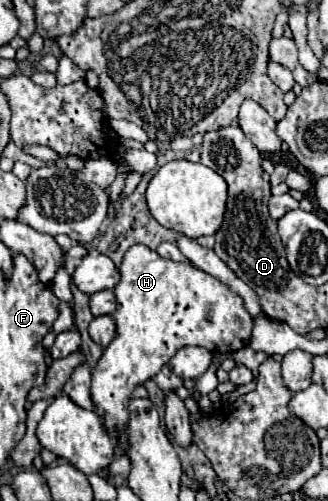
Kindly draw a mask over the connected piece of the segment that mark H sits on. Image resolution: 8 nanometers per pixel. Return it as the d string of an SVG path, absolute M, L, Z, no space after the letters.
M133 245L125 253L119 271L121 281L113 289L117 301L117 309L113 313L117 335L103 349L103 355L91 373L93 375L91 399L101 413L101 423L105 431L115 443L115 455L125 455L125 449L119 443L119 429L125 429L125 423L129 423L129 401L133 389L153 379L161 371L161 367L167 365L169 359L185 345L199 345L209 349L211 353L233 353L249 345L253 317L249 315L249 311L245 311L245 303L241 303L241 299L237 299L237 295L233 295L233 291L229 291L225 283L213 279L213 275L189 263L163 259L145 245Z

